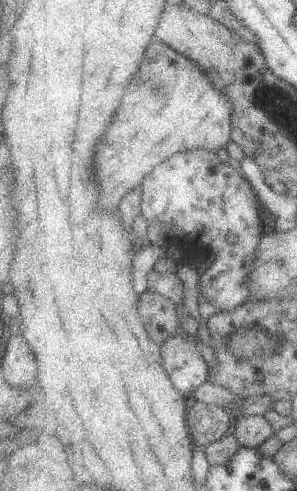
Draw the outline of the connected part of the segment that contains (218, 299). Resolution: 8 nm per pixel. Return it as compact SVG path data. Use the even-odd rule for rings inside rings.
M199 149L189 150L187 153L175 155L171 161L165 161L155 169L151 177L145 181L145 201L142 203L143 216L149 223L161 223L169 232L169 247L176 245L184 251L184 257L193 259L196 253L205 255L202 259L206 267L205 271L199 271L201 298L211 301L221 312L235 311L241 305L251 301L251 281L263 249L263 237L266 236L267 226L263 216L263 204L258 190L246 177L242 170L233 167L227 161L223 161L215 150ZM234 233L239 237L236 243L229 243L229 235Z

